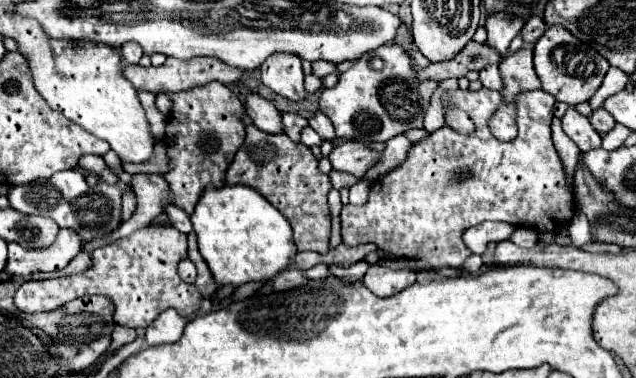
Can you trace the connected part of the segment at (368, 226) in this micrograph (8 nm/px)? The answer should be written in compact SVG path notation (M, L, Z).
M480 89L480 91L448 91L444 101L450 99L454 105L460 105L476 123L476 131L472 135L460 135L454 129L442 127L440 131L428 135L424 141L416 143L410 149L408 159L388 173L380 177L370 191L370 199L366 205L344 205L342 207L342 243L364 245L374 243L380 251L392 257L420 257L426 259L434 267L454 265L460 267L468 257L470 249L464 245L462 235L468 227L474 227L484 221L504 221L516 227L528 227L538 233L556 233L560 227L566 227L574 213L574 191L568 189L568 177L564 171L564 163L554 149L552 143L552 107L556 99L542 89L526 91L516 99L518 111L518 137L510 143L498 141L490 129L488 121L494 111L502 105L502 95L498 91Z

